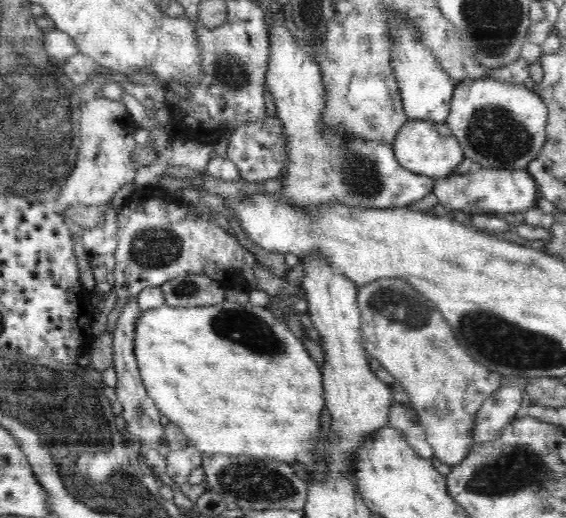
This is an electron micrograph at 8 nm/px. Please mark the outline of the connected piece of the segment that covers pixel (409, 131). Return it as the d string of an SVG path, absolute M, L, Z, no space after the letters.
M409 119L401 125L391 144L402 167L417 174L430 176L434 180L452 175L456 166L465 158L459 141L447 123Z

